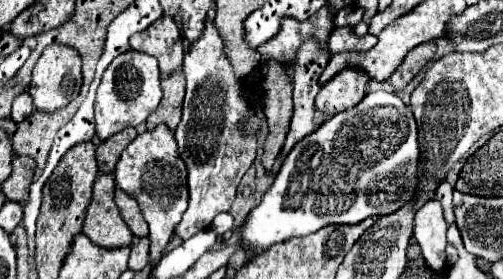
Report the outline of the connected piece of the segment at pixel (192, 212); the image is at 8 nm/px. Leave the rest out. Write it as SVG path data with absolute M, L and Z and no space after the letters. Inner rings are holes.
M205 19L205 31L197 43L185 53L183 73L187 77L187 95L183 103L183 119L175 129L179 155L189 171L189 207L183 213L175 235L189 239L191 235L211 227L215 215L229 211L241 177L255 161L255 139L241 135L237 123L245 115L245 99L241 99L241 79L225 55L223 39L213 23Z

